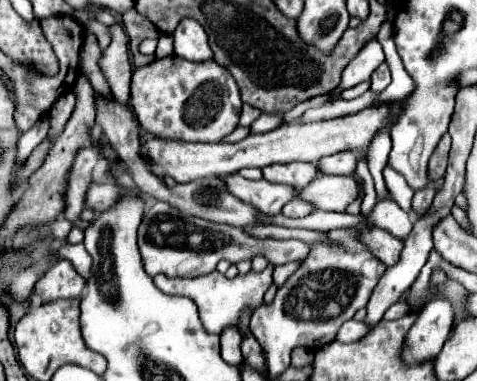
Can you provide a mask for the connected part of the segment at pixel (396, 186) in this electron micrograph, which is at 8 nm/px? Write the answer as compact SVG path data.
M384 167L384 181L388 191L392 193L392 199L404 209L404 211L412 211L412 189L408 187L408 183L404 177L394 171L392 167Z

